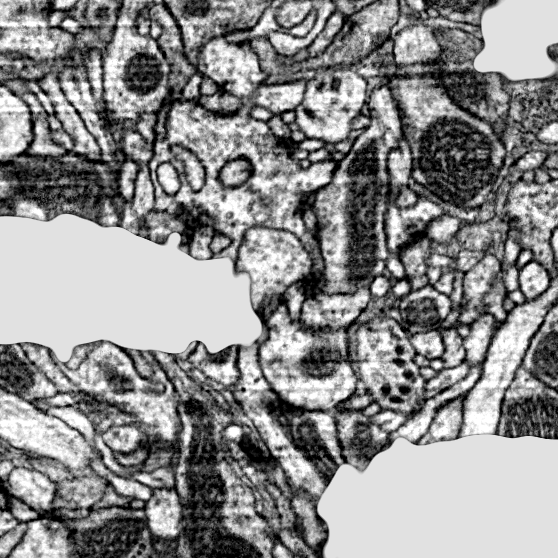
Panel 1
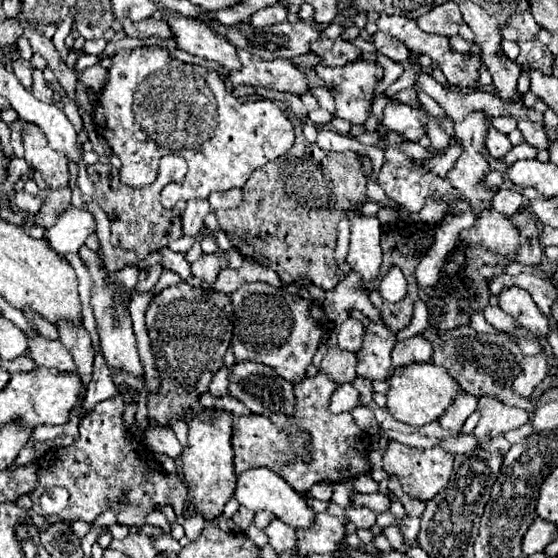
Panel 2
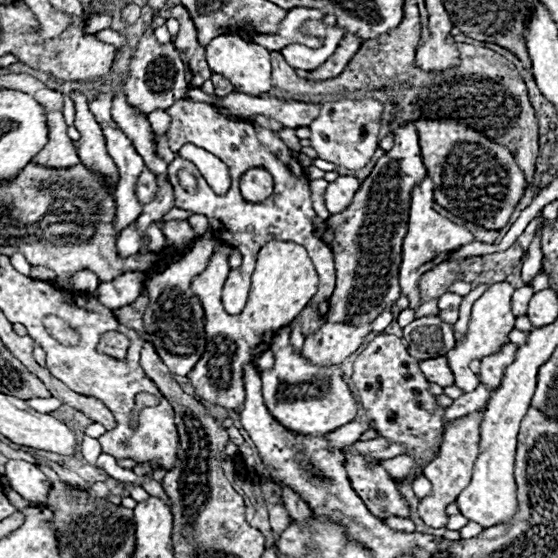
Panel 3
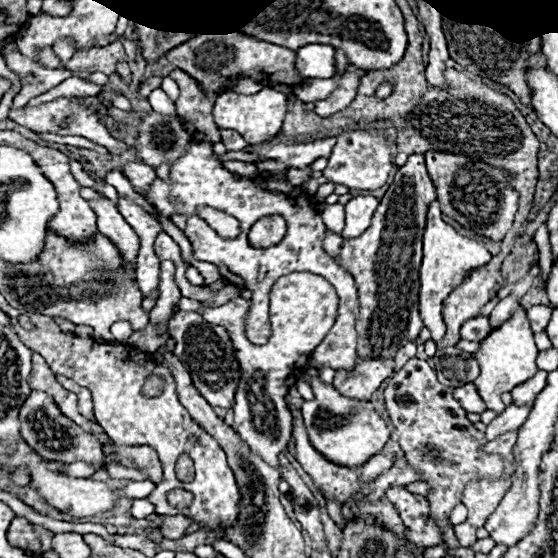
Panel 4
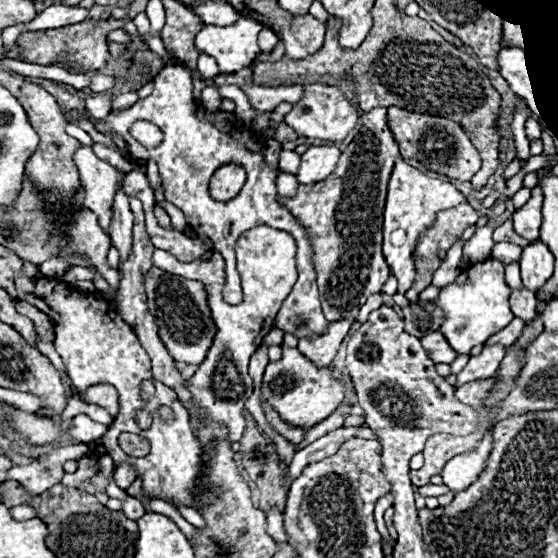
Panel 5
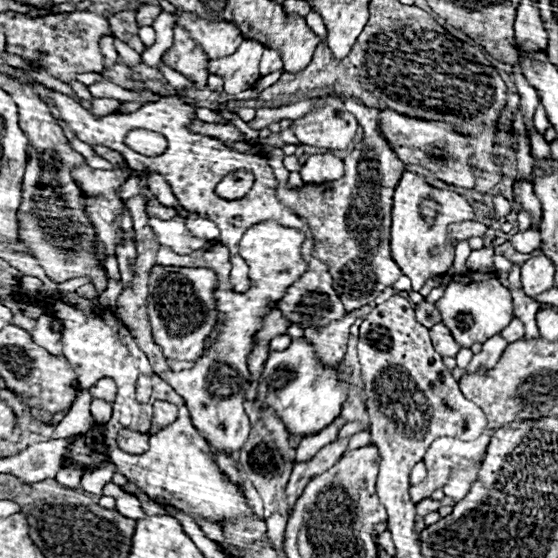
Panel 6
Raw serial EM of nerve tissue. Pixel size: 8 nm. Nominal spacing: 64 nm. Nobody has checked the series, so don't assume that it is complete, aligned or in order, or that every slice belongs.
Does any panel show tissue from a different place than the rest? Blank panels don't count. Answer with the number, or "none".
2

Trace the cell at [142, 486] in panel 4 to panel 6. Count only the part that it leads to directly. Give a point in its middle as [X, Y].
[79, 420]

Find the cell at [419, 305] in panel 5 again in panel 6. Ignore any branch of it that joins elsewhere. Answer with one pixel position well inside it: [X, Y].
[427, 314]

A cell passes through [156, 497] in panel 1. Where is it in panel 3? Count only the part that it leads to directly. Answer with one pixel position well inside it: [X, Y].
[154, 557]

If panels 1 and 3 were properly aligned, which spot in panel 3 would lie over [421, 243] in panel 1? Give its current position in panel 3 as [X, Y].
[435, 270]

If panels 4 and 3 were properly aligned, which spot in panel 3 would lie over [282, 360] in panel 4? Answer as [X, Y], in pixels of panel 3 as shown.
[253, 334]

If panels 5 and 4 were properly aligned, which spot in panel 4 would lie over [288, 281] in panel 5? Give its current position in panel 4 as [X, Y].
[324, 326]

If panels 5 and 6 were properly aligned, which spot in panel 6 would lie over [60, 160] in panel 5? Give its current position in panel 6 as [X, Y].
[53, 171]

